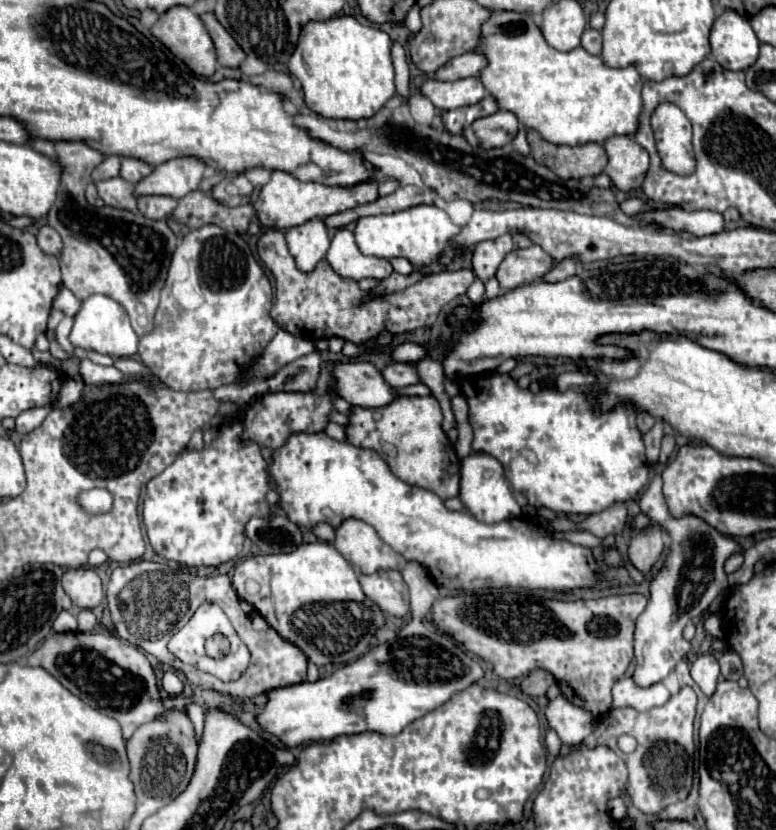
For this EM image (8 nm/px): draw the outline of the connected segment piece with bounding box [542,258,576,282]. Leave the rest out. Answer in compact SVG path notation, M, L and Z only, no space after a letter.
M566 258L562 264L554 266L542 280L546 282L558 282L558 280L566 280L570 276L576 274L576 260L574 258Z

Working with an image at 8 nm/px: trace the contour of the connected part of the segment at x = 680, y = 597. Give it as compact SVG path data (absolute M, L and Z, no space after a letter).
M654 476L640 498L640 510L656 524L660 524L672 536L672 548L666 560L666 566L650 582L650 602L636 624L636 670L632 680L640 688L650 688L664 680L674 666L688 654L690 642L682 638L682 628L694 616L704 614L710 602L728 586L724 562L730 554L738 552L738 544L732 538L722 536L718 530L708 526L696 516L672 518L662 496L662 476Z

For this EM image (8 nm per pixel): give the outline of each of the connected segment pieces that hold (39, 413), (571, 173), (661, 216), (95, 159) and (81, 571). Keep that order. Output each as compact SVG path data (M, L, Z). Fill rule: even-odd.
M40 406L40 408L30 408L30 410L24 410L18 418L16 418L16 432L20 436L24 434L30 434L34 428L38 428L44 418L48 416L48 412L52 410L52 406Z
M528 130L530 154L536 162L548 166L560 178L584 178L598 176L606 166L606 150L602 144L584 144L584 146L556 146L546 142L536 130Z
M660 208L656 212L648 212L642 214L644 218L658 222L660 226L672 228L674 232L688 232L696 238L700 236L712 236L712 234L720 234L724 232L724 216L720 212L712 212L712 210L682 210L682 208Z
M32 138L28 146L56 160L62 168L56 202L48 212L48 224L62 236L64 248L60 252L60 268L64 286L80 300L90 294L108 294L126 308L138 336L150 334L160 290L164 286L178 238L168 228L166 220L150 220L142 214L112 206L98 210L86 202L86 180L104 160L98 150L92 150L84 142L52 142L42 138Z
M68 568L62 578L64 592L72 598L72 602L80 608L94 608L102 602L104 590L98 574L92 568Z

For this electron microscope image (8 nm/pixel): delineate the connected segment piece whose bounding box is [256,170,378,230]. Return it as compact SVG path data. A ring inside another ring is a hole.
M276 170L276 172L272 172L270 182L260 192L260 198L258 198L260 204L256 208L256 216L262 222L262 226L286 230L292 226L300 226L312 218L326 218L330 214L374 202L376 198L378 198L378 184L374 180L356 184L352 188L330 188L330 186L316 184L316 182L300 182L292 174Z

